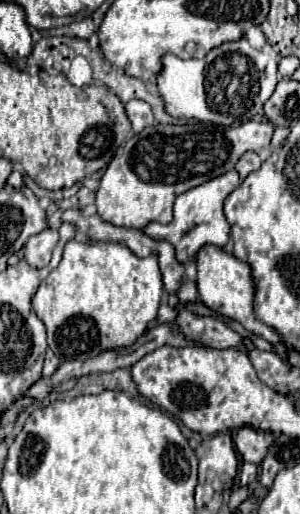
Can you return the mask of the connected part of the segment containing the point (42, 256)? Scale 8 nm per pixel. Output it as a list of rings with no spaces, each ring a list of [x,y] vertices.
[[[44,229],[44,231],[32,235],[26,241],[26,245],[24,245],[24,259],[28,261],[30,267],[42,269],[42,267],[46,267],[50,263],[56,243],[58,243],[58,231]]]

